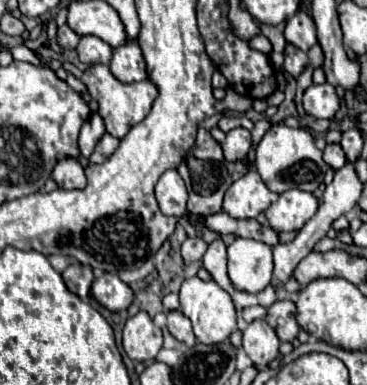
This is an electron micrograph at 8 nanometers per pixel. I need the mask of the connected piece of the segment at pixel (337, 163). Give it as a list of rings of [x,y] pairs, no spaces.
[[[339,143],[327,145],[325,151],[323,151],[323,159],[325,159],[325,163],[327,163],[331,169],[341,169],[341,167],[347,163],[347,157],[345,157],[345,153],[343,153],[343,149],[341,149]]]

